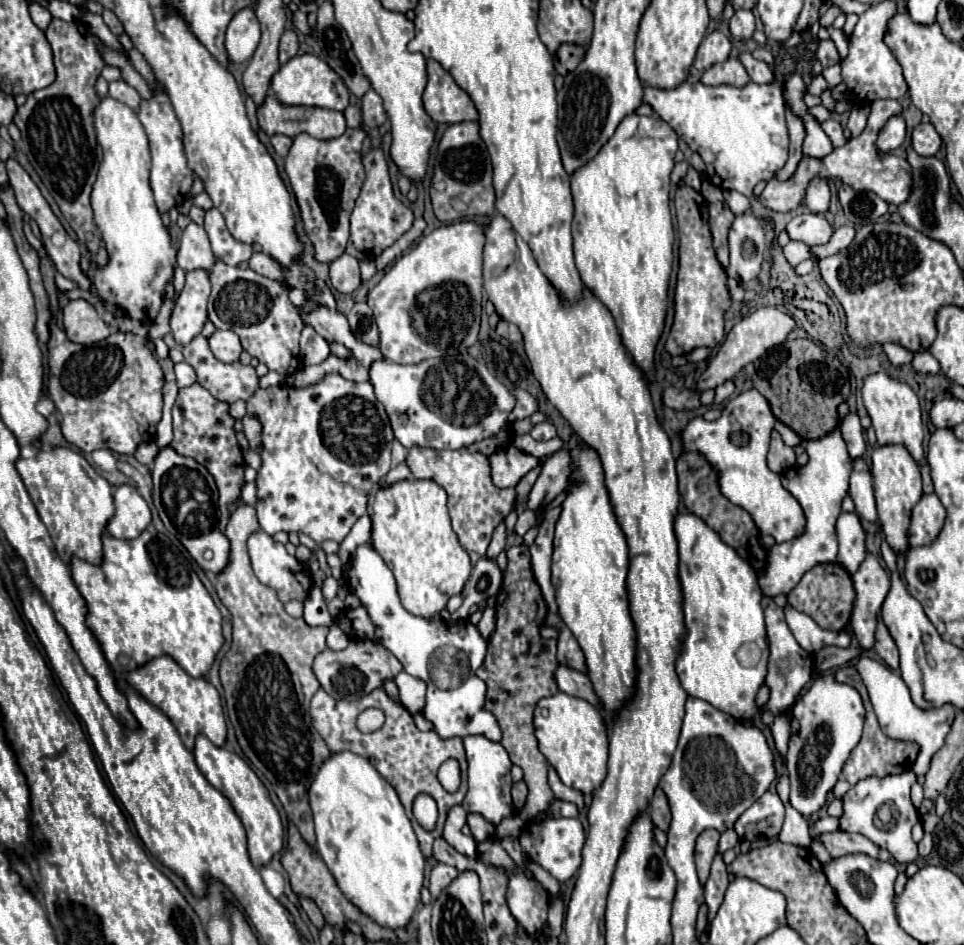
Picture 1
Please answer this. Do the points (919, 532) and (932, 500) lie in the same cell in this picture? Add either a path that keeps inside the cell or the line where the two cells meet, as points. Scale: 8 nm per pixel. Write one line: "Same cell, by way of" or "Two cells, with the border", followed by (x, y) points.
Same cell, by way of (916, 511)

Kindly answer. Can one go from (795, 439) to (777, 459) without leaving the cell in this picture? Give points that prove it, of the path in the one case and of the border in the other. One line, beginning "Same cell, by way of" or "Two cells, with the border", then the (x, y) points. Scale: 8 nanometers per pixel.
Two cells, with the border (774, 430), (778, 431), (786, 445), (789, 445), (793, 448)

